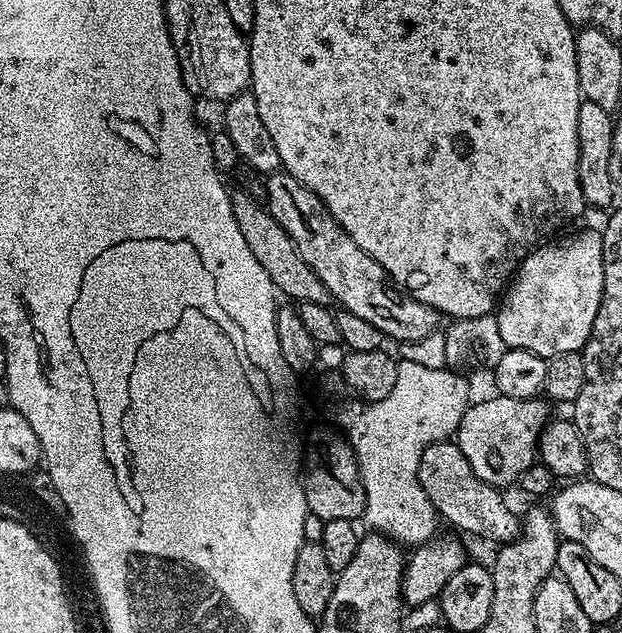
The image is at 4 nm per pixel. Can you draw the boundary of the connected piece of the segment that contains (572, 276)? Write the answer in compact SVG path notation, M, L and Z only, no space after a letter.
M592 228L563 236L533 248L507 285L494 312L505 349L530 350L547 358L581 351L590 338L602 302L604 238Z

